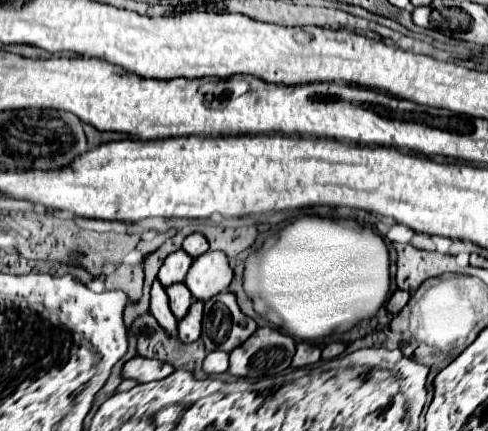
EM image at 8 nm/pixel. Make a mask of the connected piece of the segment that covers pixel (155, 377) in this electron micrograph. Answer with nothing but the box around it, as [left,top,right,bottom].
[123,357,173,383]

